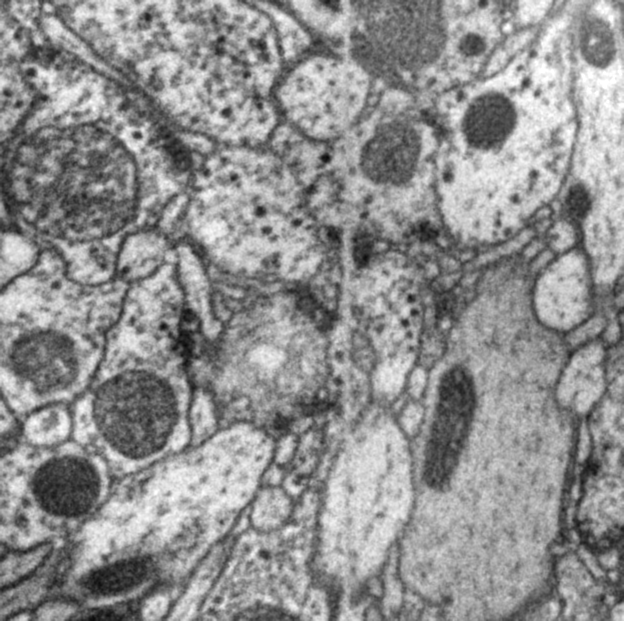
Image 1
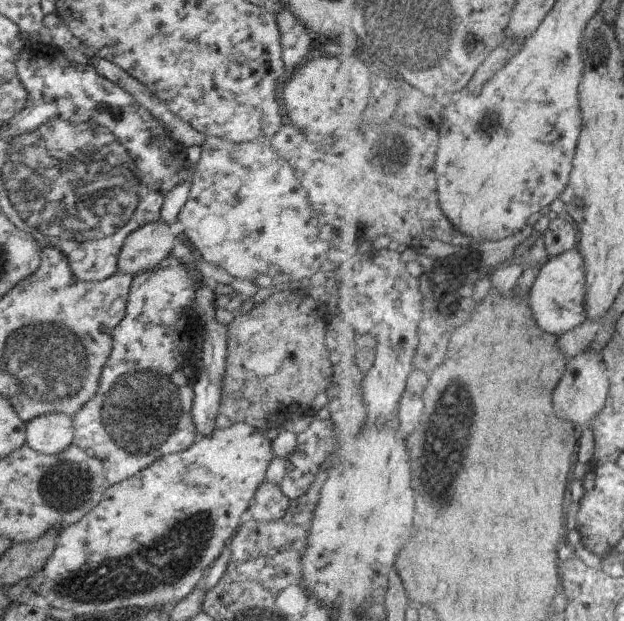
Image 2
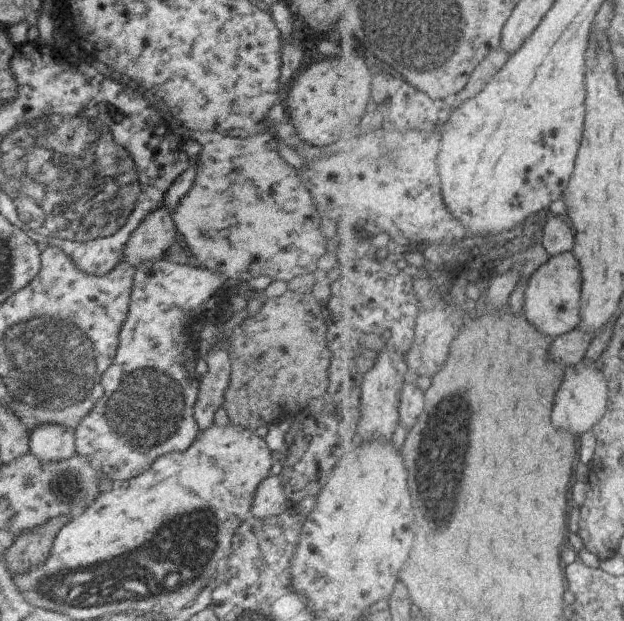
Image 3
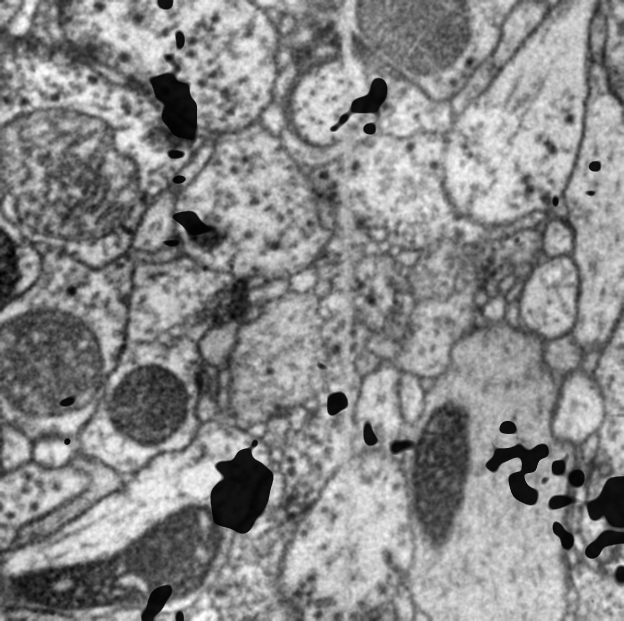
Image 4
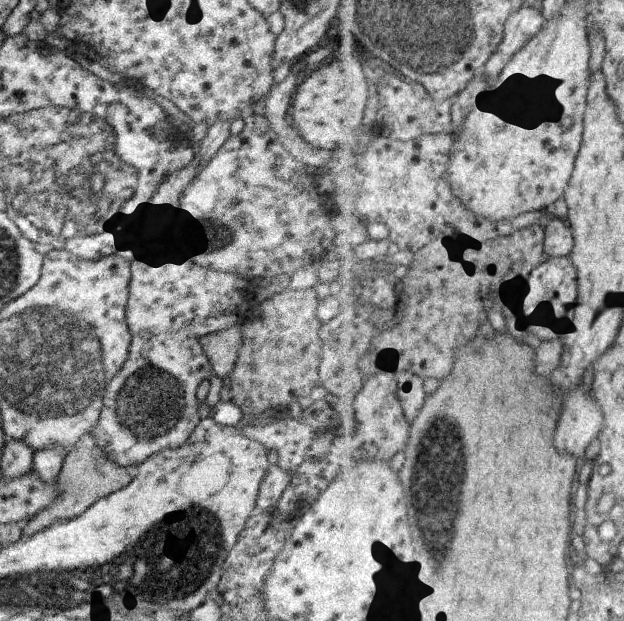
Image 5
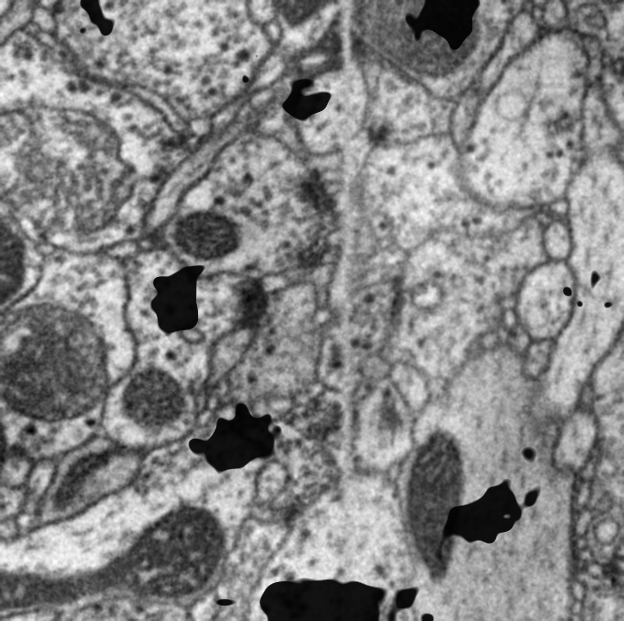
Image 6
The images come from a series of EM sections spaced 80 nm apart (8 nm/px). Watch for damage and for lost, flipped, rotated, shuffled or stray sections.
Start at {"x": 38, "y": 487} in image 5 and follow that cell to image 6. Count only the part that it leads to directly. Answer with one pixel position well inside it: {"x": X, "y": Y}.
{"x": 3, "y": 503}

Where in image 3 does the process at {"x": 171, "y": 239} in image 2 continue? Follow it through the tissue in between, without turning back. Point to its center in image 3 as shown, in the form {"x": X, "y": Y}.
{"x": 151, "y": 240}

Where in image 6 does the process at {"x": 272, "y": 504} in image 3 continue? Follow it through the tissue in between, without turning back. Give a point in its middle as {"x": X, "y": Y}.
{"x": 272, "y": 479}

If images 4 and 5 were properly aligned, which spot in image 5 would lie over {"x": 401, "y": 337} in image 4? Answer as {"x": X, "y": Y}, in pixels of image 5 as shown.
{"x": 401, "y": 337}

